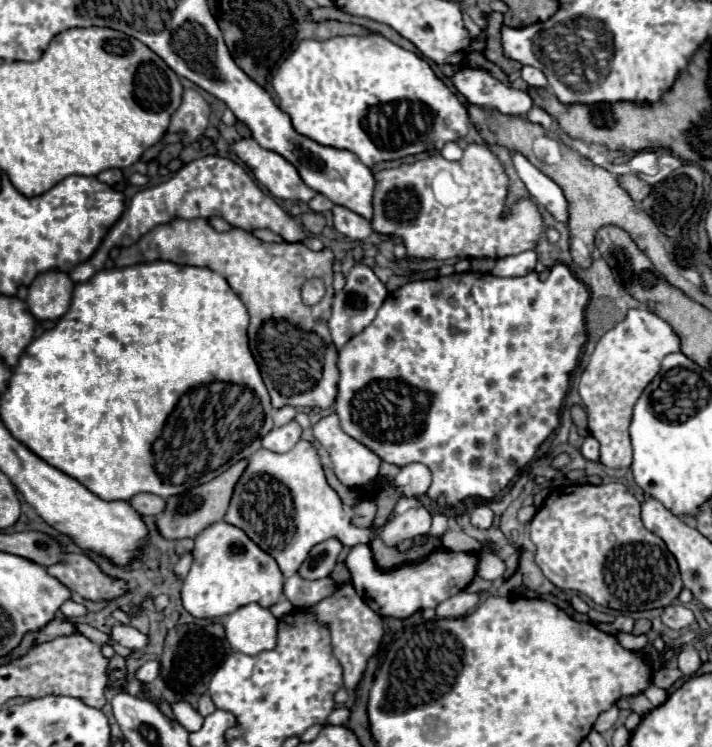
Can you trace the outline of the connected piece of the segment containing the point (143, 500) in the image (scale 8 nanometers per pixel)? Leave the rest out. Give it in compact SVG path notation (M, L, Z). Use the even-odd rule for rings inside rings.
M138 493L132 499L128 499L128 505L136 509L140 515L158 515L162 513L162 507L166 507L164 499L152 493Z

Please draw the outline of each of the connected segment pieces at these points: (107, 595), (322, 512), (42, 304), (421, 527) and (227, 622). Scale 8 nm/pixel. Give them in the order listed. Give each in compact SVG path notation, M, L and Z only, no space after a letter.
M86 553L66 555L62 563L48 567L48 573L88 601L114 601L128 593L128 583L124 579L102 573L98 563Z
M298 441L288 453L274 453L268 449L258 449L256 453L252 453L248 457L248 465L242 477L238 479L234 487L230 507L224 515L224 521L234 527L240 527L262 551L272 555L284 577L292 577L300 569L310 549L318 545L320 541L338 537L340 541L344 541L344 545L354 547L358 543L368 545L376 537L374 529L358 529L350 523L350 515L344 511L342 501L336 495L336 491L328 485L318 451L310 441Z
M44 271L28 285L28 309L36 319L60 319L70 305L74 281L64 271Z
M424 507L410 509L402 515L394 515L380 531L380 539L384 545L398 547L408 541L416 541L428 535L432 523L432 515Z
M248 603L230 613L224 619L225 637L234 651L244 655L256 655L276 647L278 619L270 609L258 603Z

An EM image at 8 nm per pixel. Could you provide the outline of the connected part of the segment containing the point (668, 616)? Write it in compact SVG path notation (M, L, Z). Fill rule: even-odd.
M668 605L662 611L662 623L670 629L684 629L696 623L694 613L684 605Z

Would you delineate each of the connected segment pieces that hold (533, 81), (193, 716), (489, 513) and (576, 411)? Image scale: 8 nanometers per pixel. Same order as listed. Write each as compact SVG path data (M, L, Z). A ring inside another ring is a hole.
M522 67L522 79L532 87L546 87L548 85L544 73L538 71L536 67Z
M174 701L172 705L172 713L174 719L186 729L186 731L198 731L198 727L202 727L202 715L188 703L188 701Z
M476 505L470 509L470 523L478 529L490 529L494 523L494 511L488 505Z
M572 405L572 407L570 407L570 413L572 413L574 425L578 427L578 433L586 437L586 435L588 435L588 429L586 429L586 411L584 411L580 405Z

